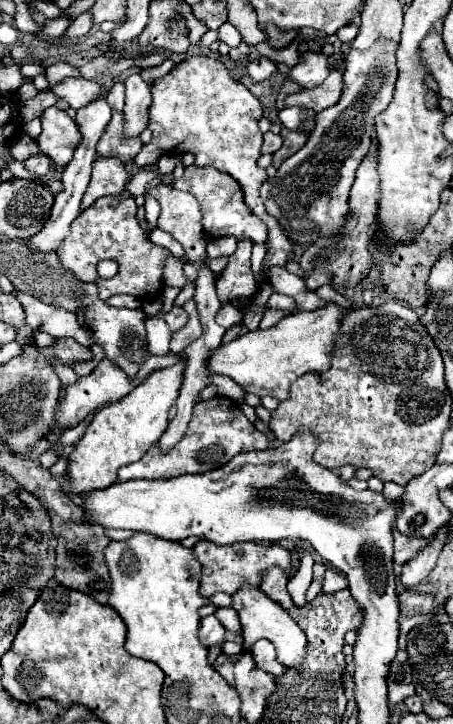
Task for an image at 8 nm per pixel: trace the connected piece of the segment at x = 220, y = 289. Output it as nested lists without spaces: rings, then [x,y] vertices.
[[[238,241],[238,249],[230,255],[226,269],[218,275],[216,293],[222,303],[228,303],[230,299],[238,297],[252,297],[258,291],[250,269],[250,253],[252,253],[252,243]]]

